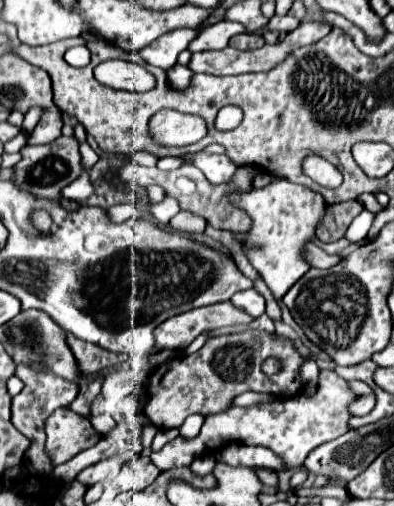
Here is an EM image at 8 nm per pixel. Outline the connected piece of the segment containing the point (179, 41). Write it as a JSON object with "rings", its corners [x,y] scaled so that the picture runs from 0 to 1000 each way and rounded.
{"rings":[[[505,53],[505,57],[444,57],[434,65],[419,65],[393,85],[358,97],[353,109],[378,128],[393,128],[409,136],[434,136],[449,125],[449,109],[480,93],[485,77],[495,77],[495,69],[510,57],[515,53]]]}

